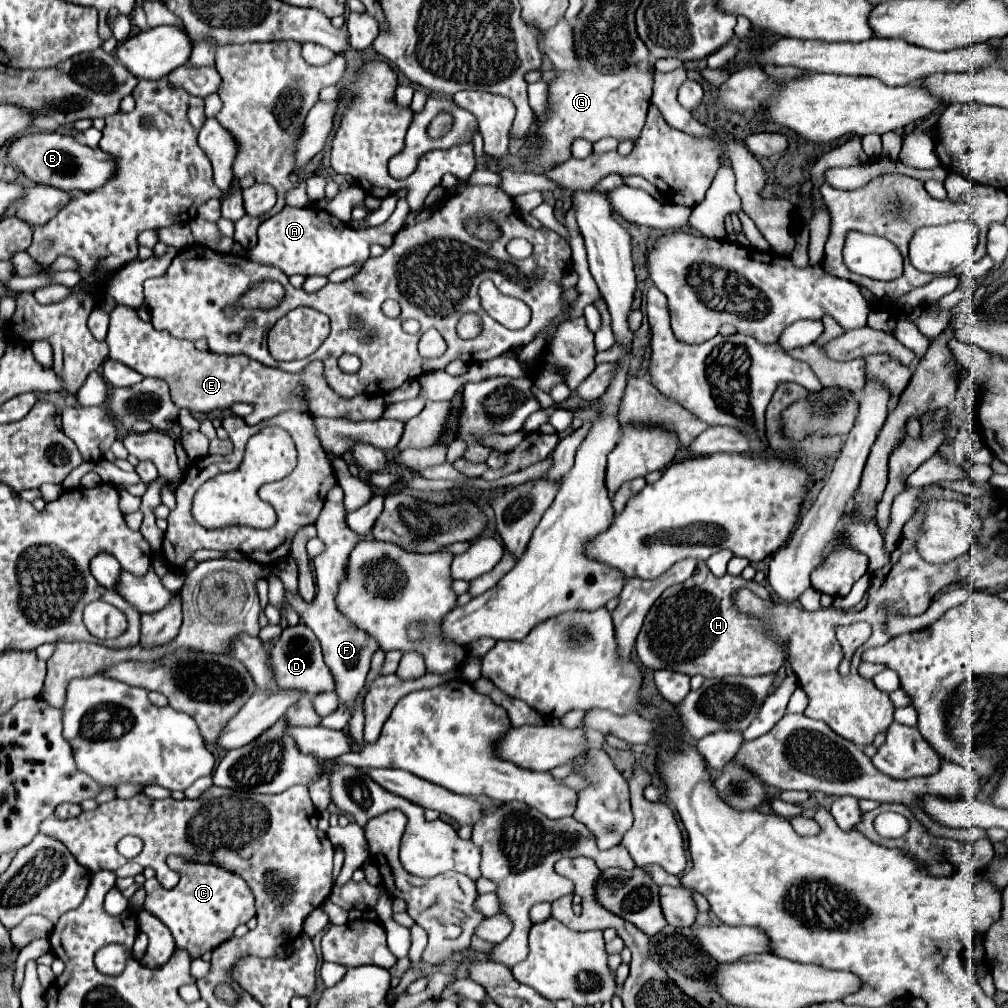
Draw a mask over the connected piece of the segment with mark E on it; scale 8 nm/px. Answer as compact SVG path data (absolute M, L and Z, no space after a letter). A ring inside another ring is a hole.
M116 306L110 314L110 328L106 336L106 344L110 346L108 358L118 360L132 370L140 372L142 376L152 376L166 380L170 386L172 402L180 408L190 408L192 412L210 412L210 410L224 410L230 408L234 402L250 402L254 404L254 412L250 414L250 424L258 424L262 420L274 418L280 412L286 410L300 410L308 412L312 416L326 416L326 418L348 418L348 420L378 420L384 412L384 400L382 396L356 396L352 400L338 396L324 380L322 376L322 362L312 362L302 374L288 374L280 368L270 368L260 364L258 360L252 360L246 354L216 354L216 352L200 352L194 348L194 342L180 340L170 336L168 332L158 332L150 322L144 322L138 316L138 308L126 308Z

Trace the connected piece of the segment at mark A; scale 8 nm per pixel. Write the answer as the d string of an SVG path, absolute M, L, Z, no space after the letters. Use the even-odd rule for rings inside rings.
M398 200L398 206L390 220L382 226L368 230L354 230L348 224L342 224L332 214L316 206L290 208L284 206L282 212L264 220L258 228L258 244L248 252L248 258L260 264L278 266L286 276L302 274L302 276L330 276L336 268L344 268L350 264L362 264L370 256L370 246L380 244L382 248L390 248L394 234L402 228L404 218L410 214L406 200Z

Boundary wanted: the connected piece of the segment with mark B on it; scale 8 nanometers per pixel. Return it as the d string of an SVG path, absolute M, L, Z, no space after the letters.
M26 134L14 140L8 148L8 160L14 168L24 172L32 182L40 182L64 190L92 192L106 184L116 172L114 158L100 148L90 148L80 144L68 134Z

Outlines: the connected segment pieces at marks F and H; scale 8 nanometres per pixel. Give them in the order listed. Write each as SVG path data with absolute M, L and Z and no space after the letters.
M334 486L324 502L324 508L316 520L316 530L318 530L318 538L324 540L326 550L324 554L314 558L314 568L316 568L316 598L313 603L306 603L300 595L286 592L286 600L292 608L298 610L302 622L316 634L316 638L322 644L322 652L324 652L324 662L328 664L328 668L334 674L336 680L336 694L340 696L342 704L350 704L352 706L352 720L348 724L350 728L350 738L354 740L354 744L362 746L364 738L362 738L362 730L364 730L364 712L362 712L362 702L356 702L358 692L364 688L366 682L366 674L370 670L370 660L374 656L374 652L380 648L378 642L370 636L366 636L360 628L354 628L350 624L350 620L346 620L346 616L342 616L342 612L338 612L336 606L336 594L338 594L338 584L342 584L342 580L346 578L346 560L354 548L354 544L360 544L362 540L374 540L374 536L370 534L356 534L348 528L346 524L346 508L344 508L344 492L342 488Z
M698 562L694 576L666 588L646 614L644 626L636 638L640 662L652 670L666 668L688 676L702 674L704 678L776 674L786 662L784 648L774 644L754 618L740 614L732 606L732 594L738 588L750 588L760 598L770 596L770 592L754 580L748 582L742 576L730 574L716 578L704 562Z

